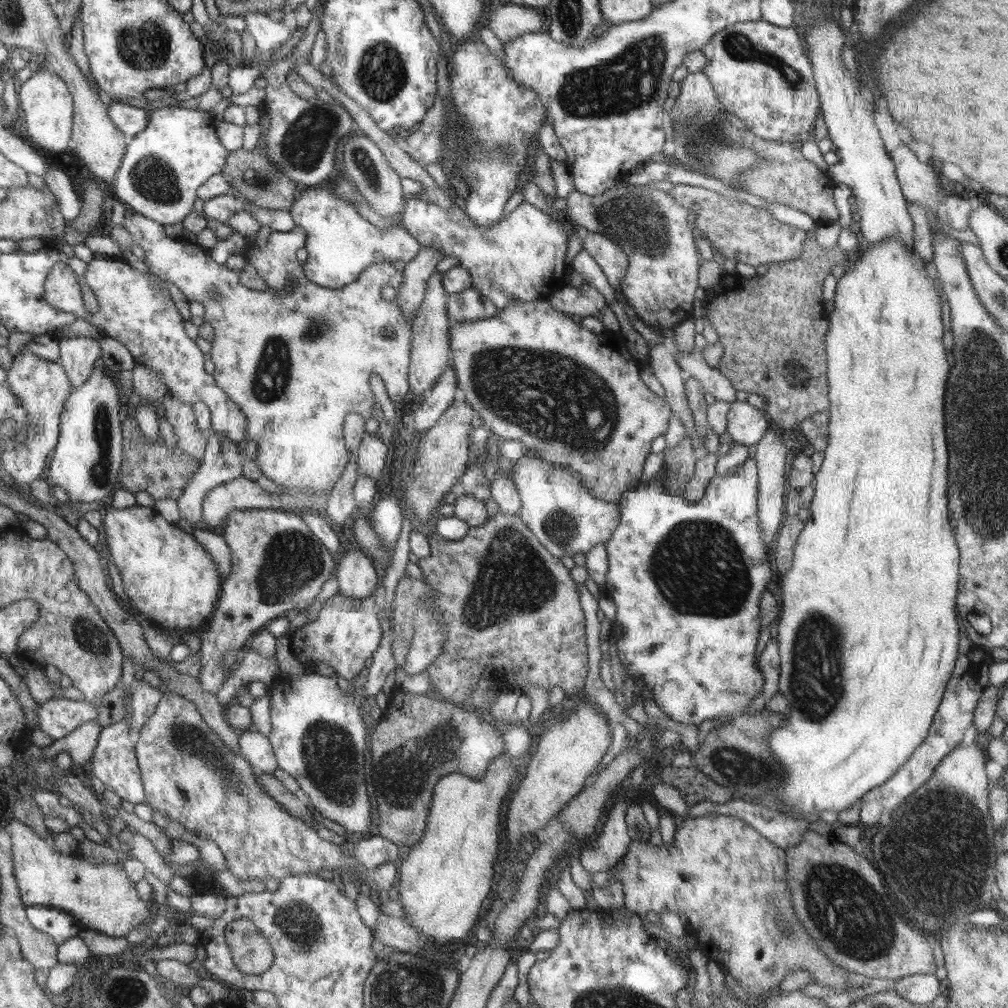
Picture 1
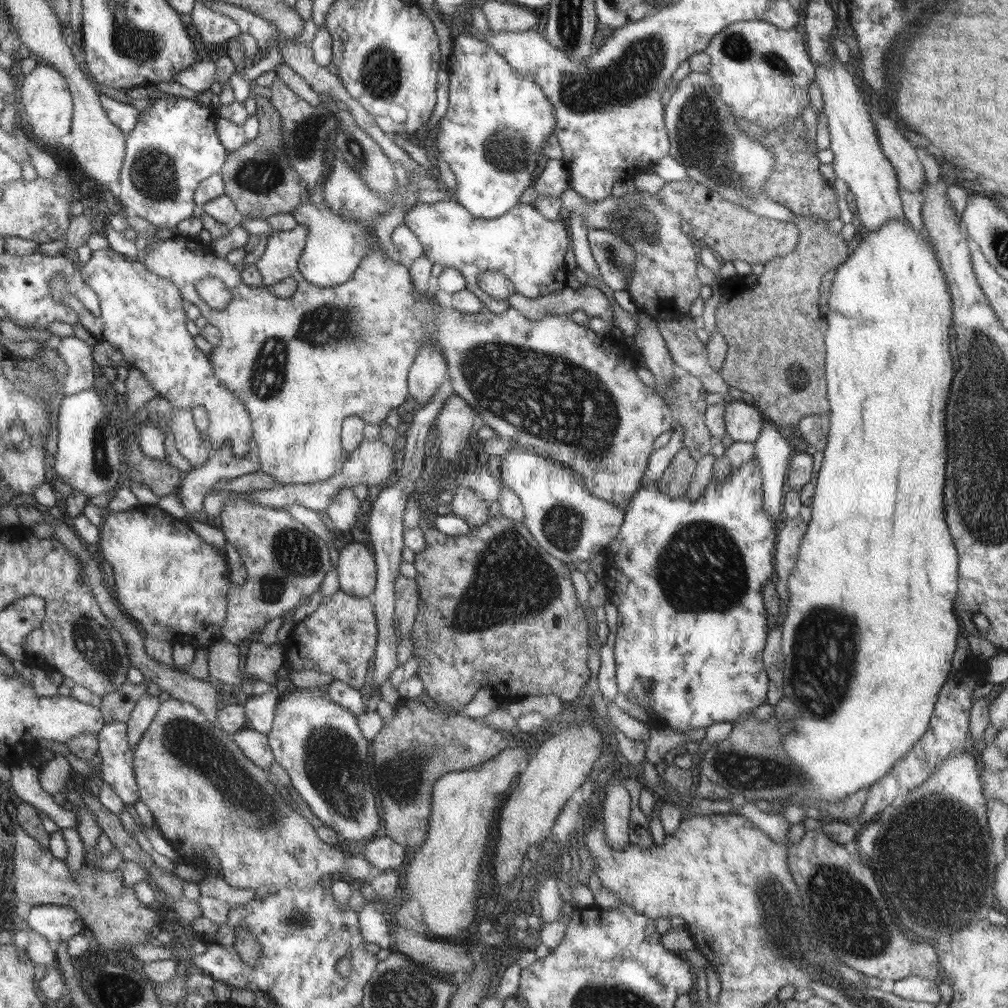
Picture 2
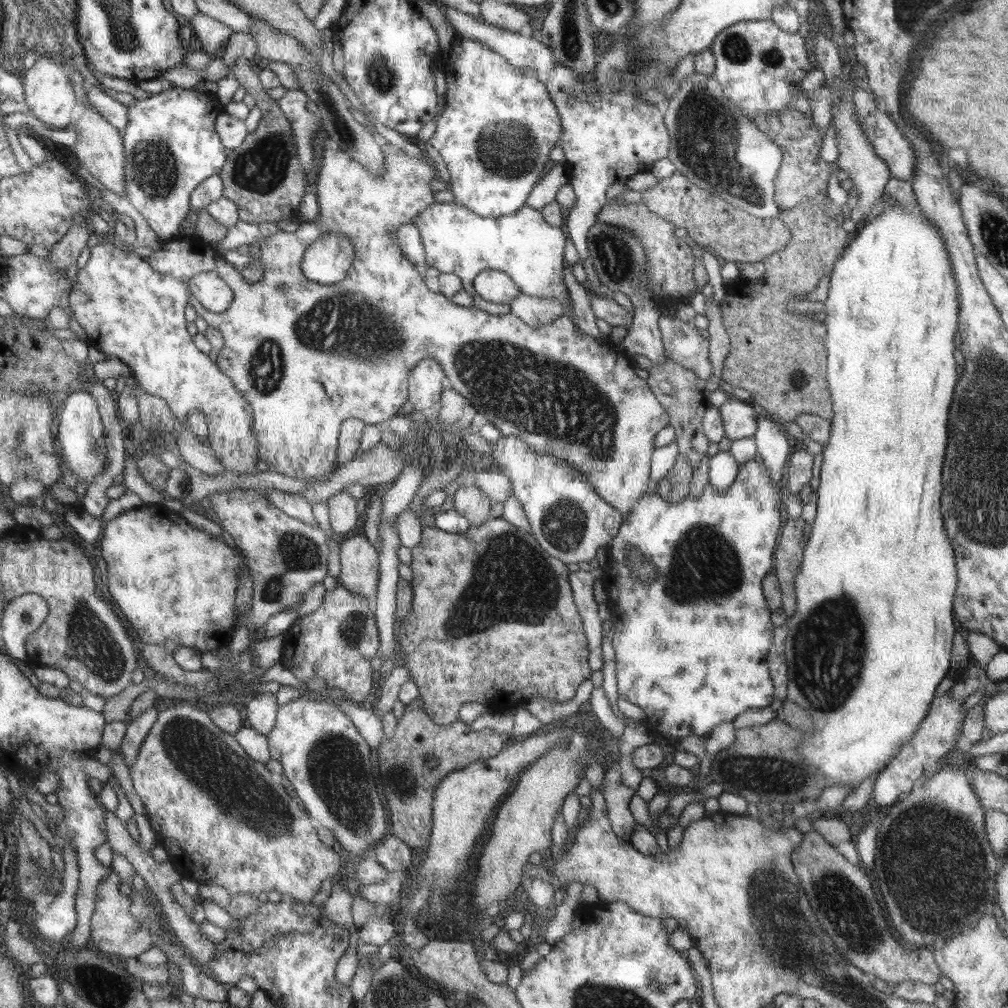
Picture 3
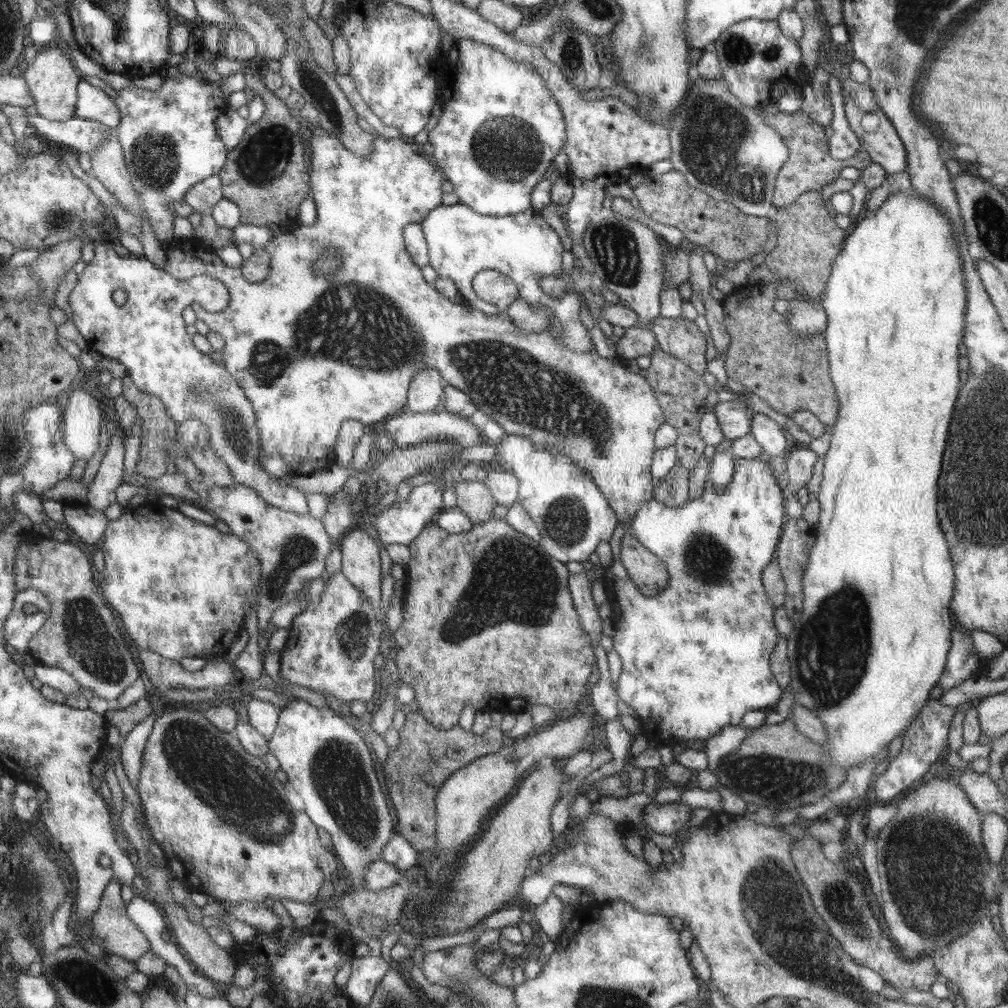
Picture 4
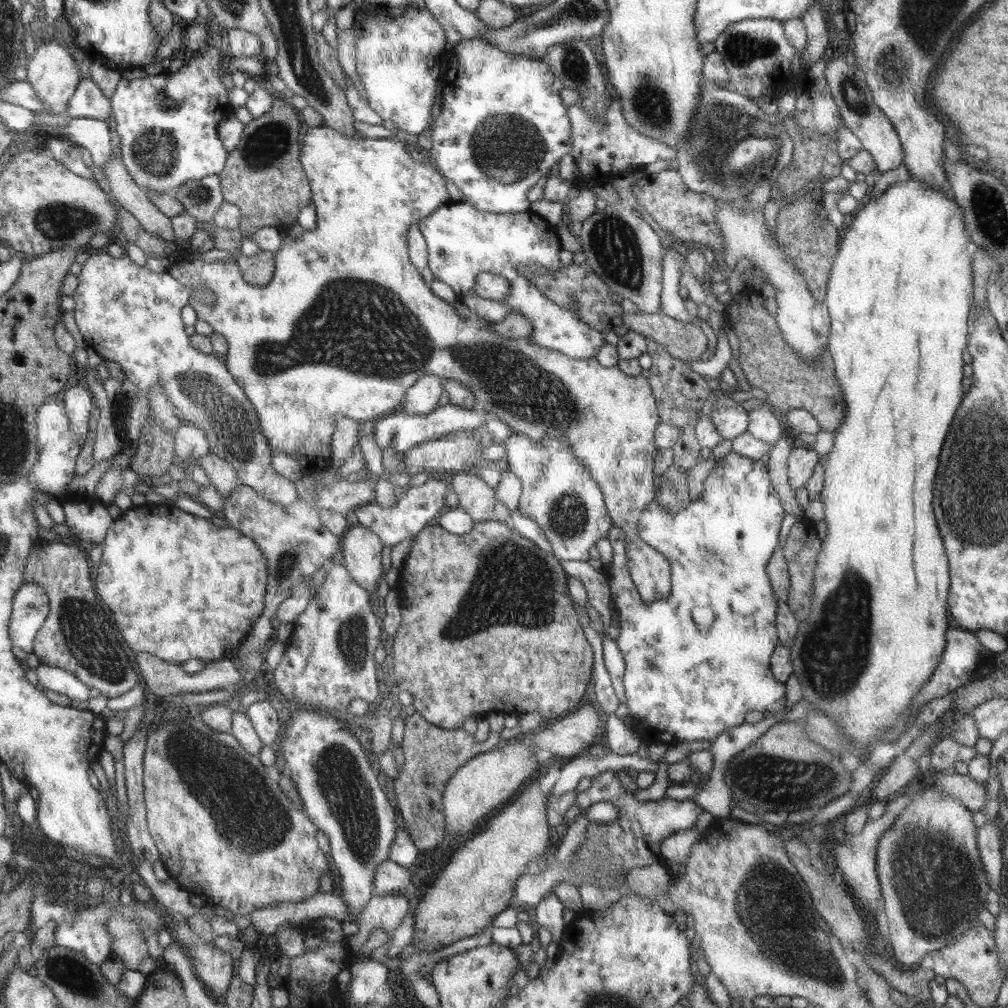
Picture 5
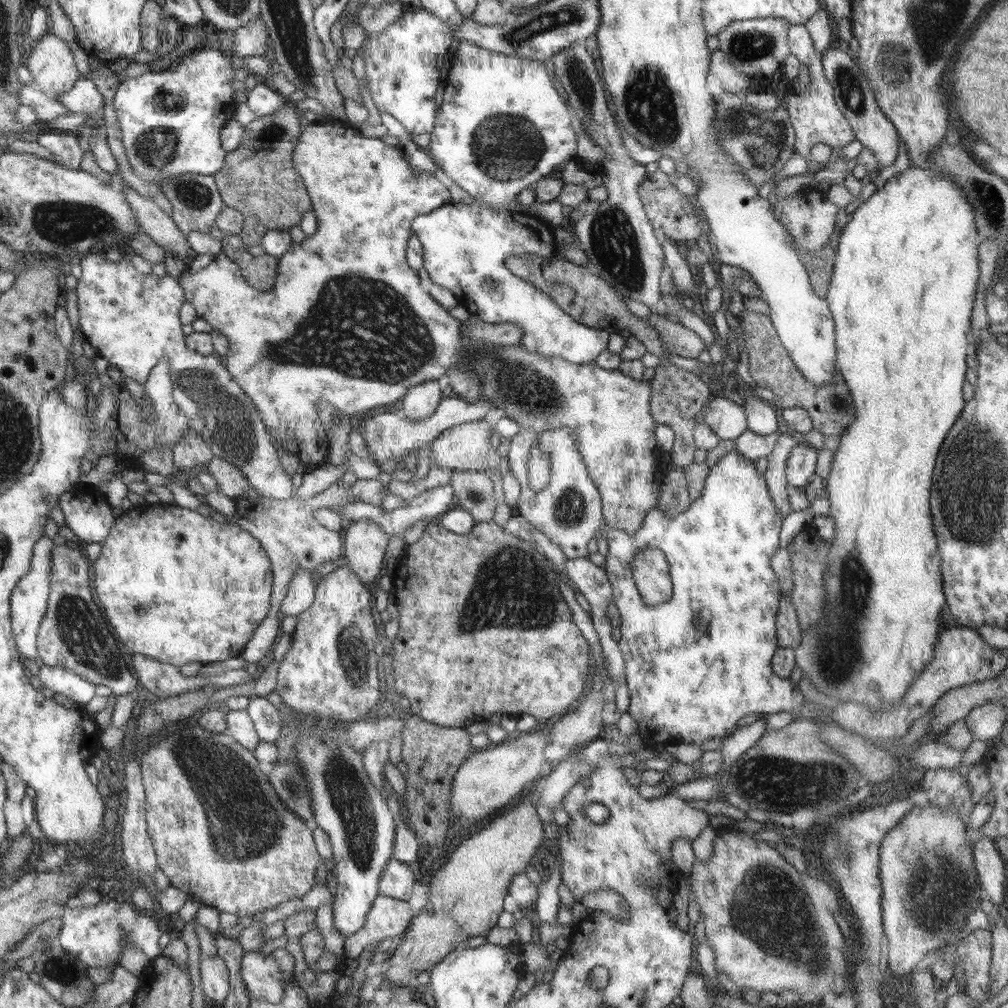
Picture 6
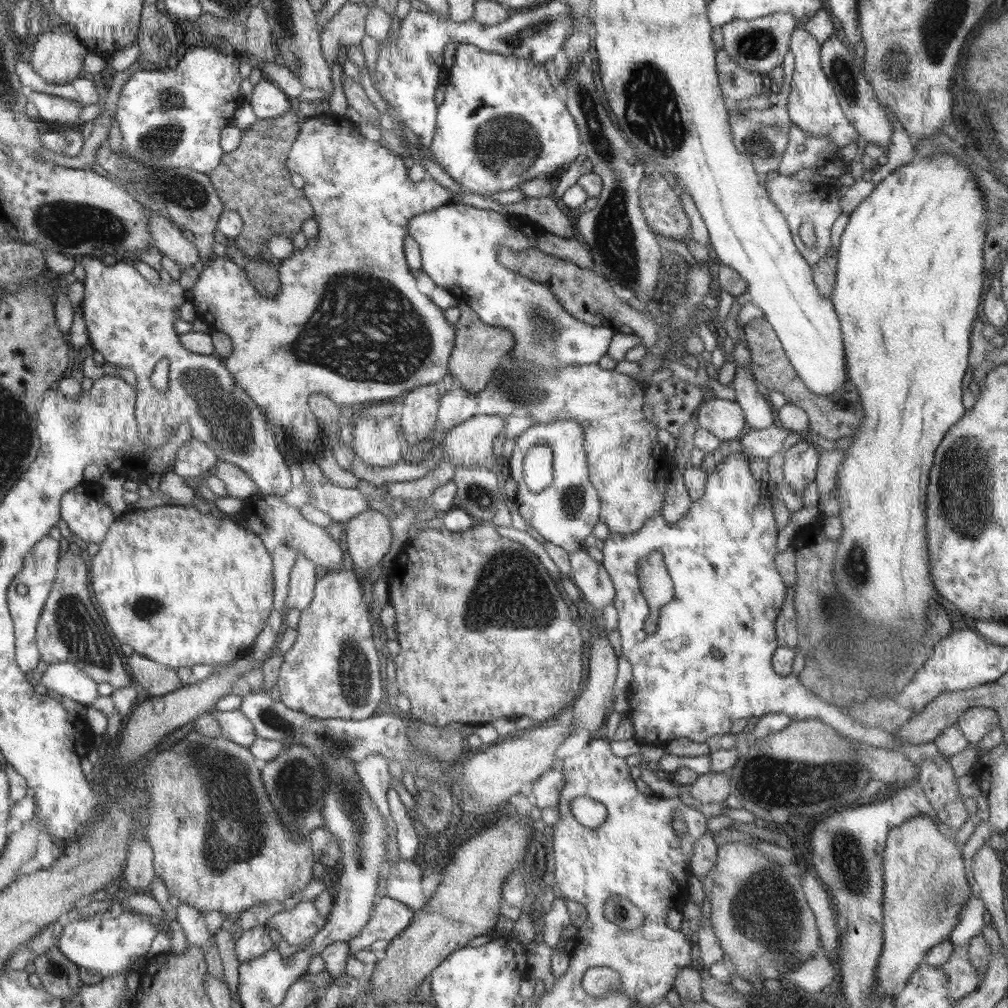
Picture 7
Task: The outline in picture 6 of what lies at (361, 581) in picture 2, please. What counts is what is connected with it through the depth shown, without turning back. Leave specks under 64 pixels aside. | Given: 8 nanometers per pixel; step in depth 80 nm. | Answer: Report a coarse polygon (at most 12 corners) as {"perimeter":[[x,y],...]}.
{"perimeter":[[370,520],[352,521],[346,565],[372,584],[384,566],[388,534]]}

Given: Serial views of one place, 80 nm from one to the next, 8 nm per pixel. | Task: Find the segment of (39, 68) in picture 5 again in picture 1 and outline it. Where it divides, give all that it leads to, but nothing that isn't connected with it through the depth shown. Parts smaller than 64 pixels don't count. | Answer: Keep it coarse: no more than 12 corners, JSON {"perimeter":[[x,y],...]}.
{"perimeter":[[34,71],[20,86],[22,133],[66,153],[72,94],[59,75]]}

